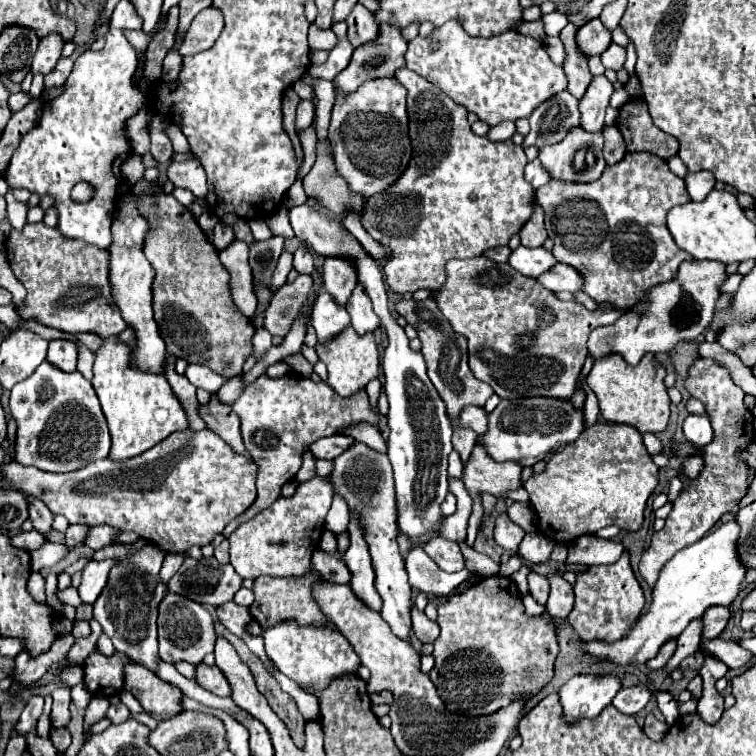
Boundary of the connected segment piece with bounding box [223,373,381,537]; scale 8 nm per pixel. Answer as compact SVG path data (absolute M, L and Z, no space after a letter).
M287 373L277 379L269 375L257 377L233 403L233 411L241 419L243 443L253 461L259 465L259 475L255 503L223 529L223 537L229 537L241 523L253 519L281 495L283 483L295 479L303 463L303 453L313 441L343 433L343 429L357 423L371 423L381 429L381 413L371 407L365 389L351 397L339 397L329 385L313 383L297 373Z

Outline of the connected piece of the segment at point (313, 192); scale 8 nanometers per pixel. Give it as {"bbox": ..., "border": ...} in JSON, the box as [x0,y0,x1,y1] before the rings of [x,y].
{"bbox":[303,143,365,215],"border":[[[317,143],[317,161],[311,167],[311,171],[305,175],[303,187],[307,197],[315,197],[327,209],[339,215],[349,207],[361,213],[365,203],[365,197],[351,193],[347,183],[339,177],[329,143]]]}

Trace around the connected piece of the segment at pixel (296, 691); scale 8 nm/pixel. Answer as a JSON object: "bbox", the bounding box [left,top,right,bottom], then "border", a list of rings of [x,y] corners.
{"bbox":[273,673,319,721],"border":[[[273,673],[273,677],[279,681],[279,685],[297,701],[299,705],[299,711],[301,715],[307,719],[307,721],[315,721],[319,717],[319,701],[315,695],[299,689],[299,685],[291,683],[287,677],[283,677],[281,673]]]}

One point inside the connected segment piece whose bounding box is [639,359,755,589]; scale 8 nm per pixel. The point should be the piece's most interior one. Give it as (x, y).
(719, 487)

